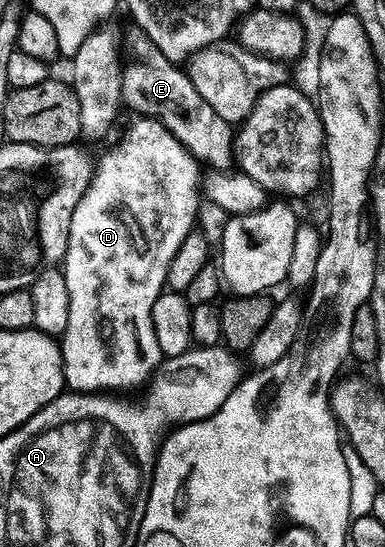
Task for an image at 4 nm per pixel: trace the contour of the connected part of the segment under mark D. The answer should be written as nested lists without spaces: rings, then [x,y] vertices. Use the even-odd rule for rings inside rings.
[[[141,117],[140,119],[137,119],[137,122],[135,122],[134,125],[131,126],[130,129],[127,130],[126,133],[118,139],[117,145],[111,146],[110,149],[102,155],[101,162],[99,160],[96,162],[91,183],[87,187],[87,191],[83,195],[83,199],[79,199],[79,207],[75,207],[75,215],[71,215],[71,239],[67,243],[67,255],[65,256],[65,260],[63,262],[63,272],[65,274],[65,278],[67,279],[67,295],[71,295],[71,312],[67,315],[67,327],[65,328],[65,332],[60,334],[59,344],[61,347],[63,367],[65,368],[65,383],[70,390],[76,391],[78,393],[101,393],[102,391],[117,391],[120,390],[117,388],[120,387],[121,381],[142,380],[141,382],[144,382],[146,380],[147,369],[145,373],[145,349],[156,351],[159,347],[159,339],[155,339],[155,327],[151,323],[151,307],[155,303],[155,299],[159,299],[159,295],[166,288],[165,280],[167,279],[167,271],[171,267],[171,261],[175,259],[175,251],[179,251],[179,247],[183,243],[183,239],[187,239],[187,235],[194,232],[195,222],[198,220],[198,205],[203,200],[203,193],[201,190],[202,185],[203,169],[199,164],[197,158],[194,157],[193,154],[185,148],[185,145],[181,143],[179,139],[177,139],[175,135],[173,135],[171,131],[167,129],[162,121],[156,120],[151,117]]]

